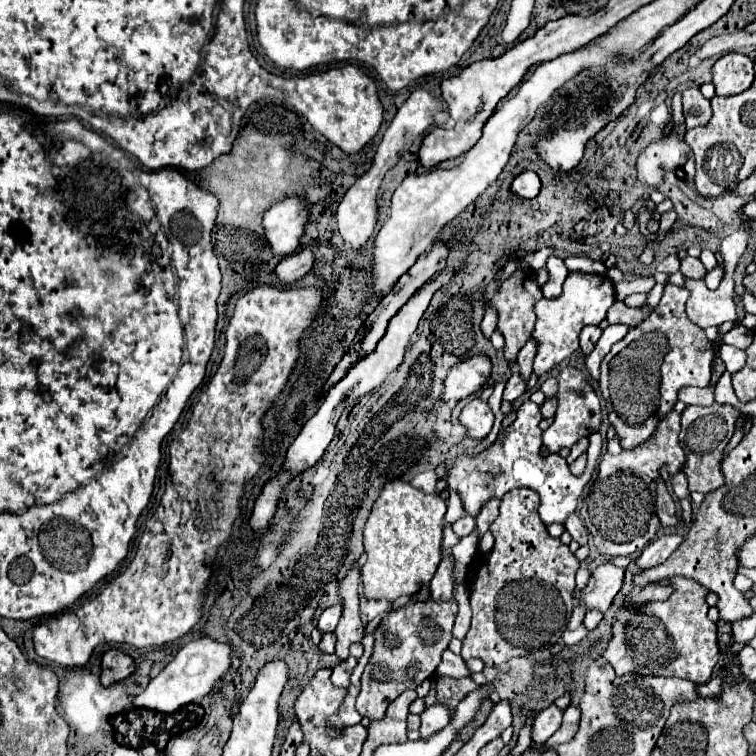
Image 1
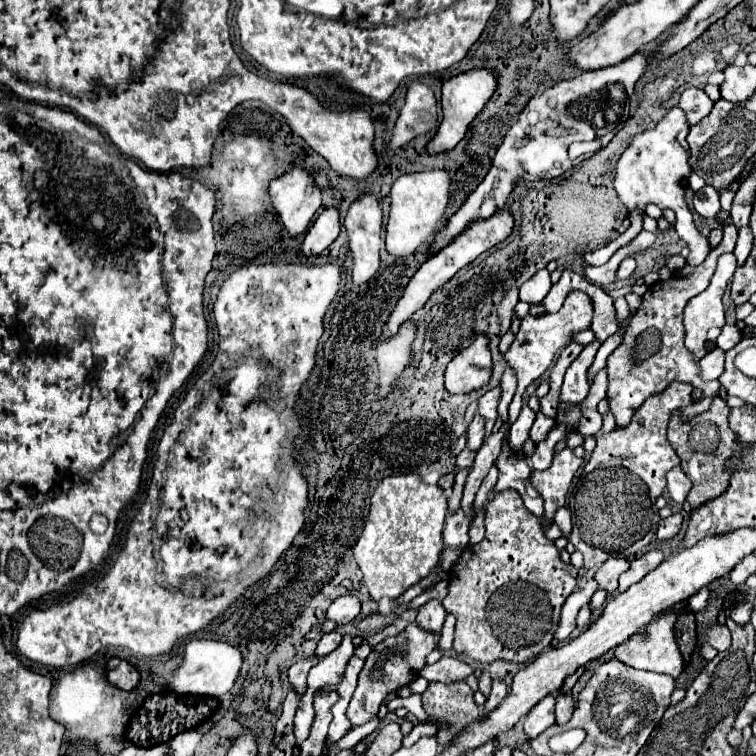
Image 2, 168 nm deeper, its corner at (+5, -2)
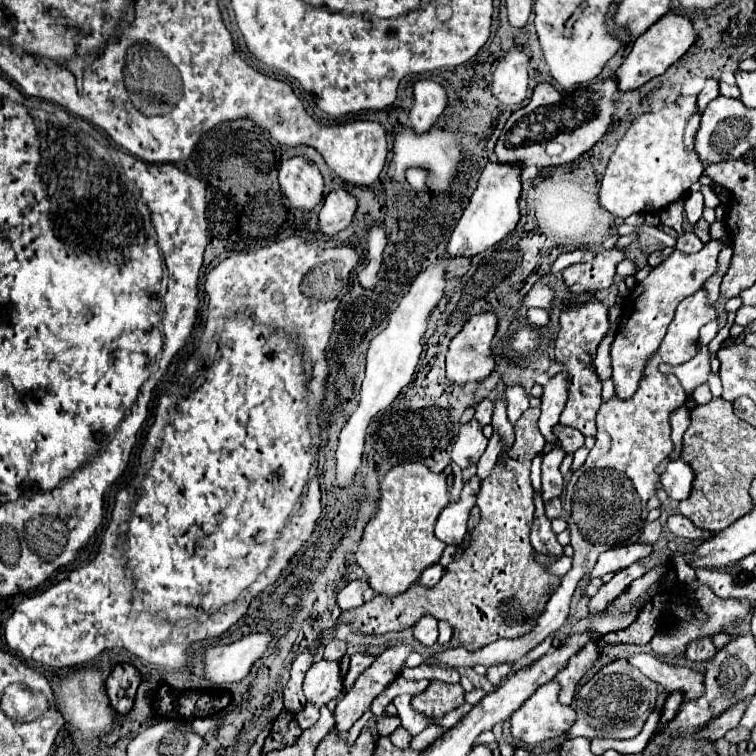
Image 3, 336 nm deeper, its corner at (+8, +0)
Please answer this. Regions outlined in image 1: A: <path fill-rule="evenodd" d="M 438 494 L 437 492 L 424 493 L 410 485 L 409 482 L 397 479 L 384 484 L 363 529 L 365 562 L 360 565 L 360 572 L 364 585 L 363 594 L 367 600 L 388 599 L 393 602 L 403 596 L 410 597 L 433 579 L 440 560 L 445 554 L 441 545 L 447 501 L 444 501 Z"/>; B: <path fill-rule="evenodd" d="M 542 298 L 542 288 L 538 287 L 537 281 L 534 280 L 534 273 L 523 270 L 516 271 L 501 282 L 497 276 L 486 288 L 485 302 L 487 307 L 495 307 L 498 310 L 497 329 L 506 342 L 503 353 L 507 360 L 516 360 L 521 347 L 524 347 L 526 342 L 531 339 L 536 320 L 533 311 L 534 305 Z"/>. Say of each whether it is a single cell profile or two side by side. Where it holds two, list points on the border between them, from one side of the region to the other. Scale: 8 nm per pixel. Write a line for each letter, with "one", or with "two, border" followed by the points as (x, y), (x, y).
A: one
B: one

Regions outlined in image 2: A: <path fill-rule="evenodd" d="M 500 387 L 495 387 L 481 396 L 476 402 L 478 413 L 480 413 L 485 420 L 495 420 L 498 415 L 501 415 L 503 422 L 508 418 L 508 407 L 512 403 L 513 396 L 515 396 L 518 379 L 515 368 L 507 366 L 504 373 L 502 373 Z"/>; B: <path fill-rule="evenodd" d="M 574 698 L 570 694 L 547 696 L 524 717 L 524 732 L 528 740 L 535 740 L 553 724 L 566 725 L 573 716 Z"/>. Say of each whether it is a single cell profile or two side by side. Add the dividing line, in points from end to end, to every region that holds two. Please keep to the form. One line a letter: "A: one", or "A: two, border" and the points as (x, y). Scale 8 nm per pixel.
A: two, border (500, 387), (500, 399), (497, 405), (498, 414)
B: two, border (555, 695), (553, 712), (556, 723)

